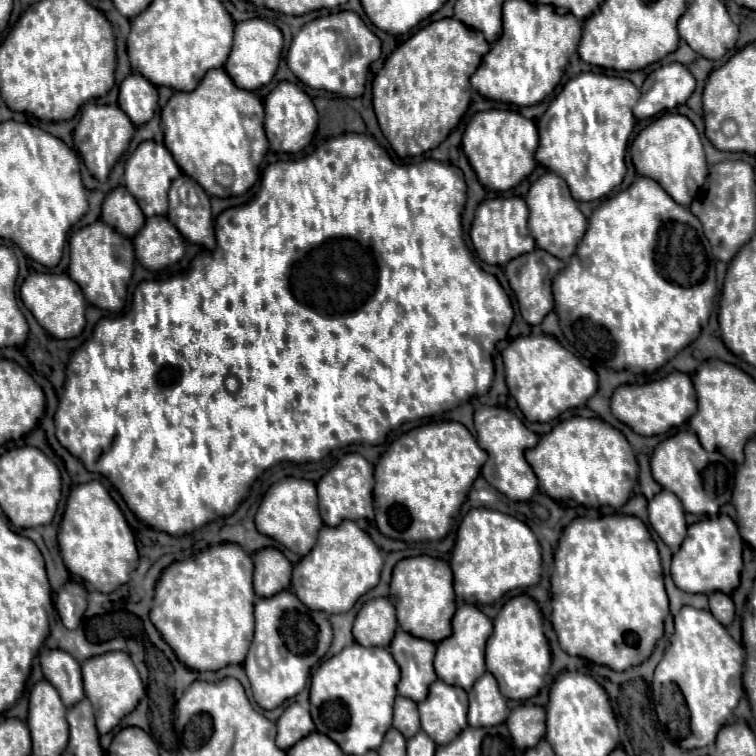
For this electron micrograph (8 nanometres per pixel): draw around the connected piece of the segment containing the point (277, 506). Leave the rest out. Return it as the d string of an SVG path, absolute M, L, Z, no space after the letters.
M302 478L280 480L264 494L258 512L254 516L254 522L258 532L278 540L298 556L306 556L306 552L314 548L314 540L318 536L318 530L322 528L322 518L318 514L318 500L316 500L316 484Z

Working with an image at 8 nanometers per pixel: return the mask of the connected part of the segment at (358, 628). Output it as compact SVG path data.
M390 598L368 600L356 620L354 620L354 638L362 646L382 646L388 648L396 632L396 614Z

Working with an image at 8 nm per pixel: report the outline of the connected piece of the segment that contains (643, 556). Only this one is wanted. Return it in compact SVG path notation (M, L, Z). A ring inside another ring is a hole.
M610 514L596 520L576 518L568 528L564 528L562 538L556 546L550 584L550 620L558 634L562 650L572 656L586 658L594 664L610 666L612 670L626 670L646 660L664 634L664 618L668 616L668 596L662 580L662 564L648 528L636 516ZM630 632L638 636L638 642L634 646L624 644L624 636Z

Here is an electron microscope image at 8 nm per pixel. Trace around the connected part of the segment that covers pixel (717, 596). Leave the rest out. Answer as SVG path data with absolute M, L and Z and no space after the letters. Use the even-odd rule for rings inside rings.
M722 592L710 594L710 612L722 626L730 626L732 620L734 620L734 602L732 602L732 598L722 594Z

